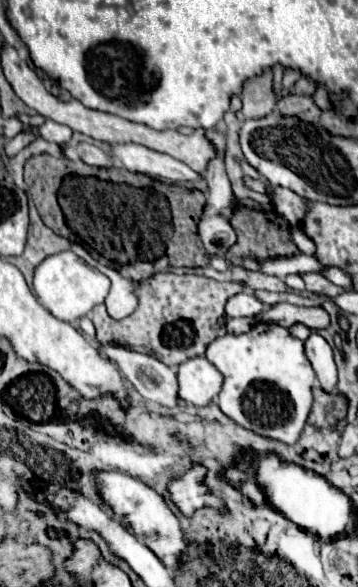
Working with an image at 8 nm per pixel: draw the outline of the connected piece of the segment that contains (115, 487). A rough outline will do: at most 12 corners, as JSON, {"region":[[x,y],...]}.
{"region":[[99,472],[97,490],[167,568],[185,538],[165,500],[141,480]]}

